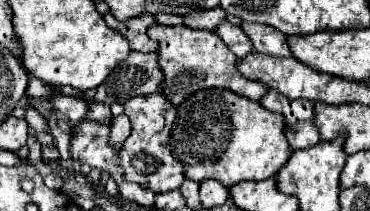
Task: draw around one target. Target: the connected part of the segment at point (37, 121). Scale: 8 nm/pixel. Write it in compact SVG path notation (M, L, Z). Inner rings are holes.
M32 108L26 110L26 122L28 122L28 126L34 128L36 132L50 132L48 122L40 116L40 112L36 112L36 110L32 110Z

